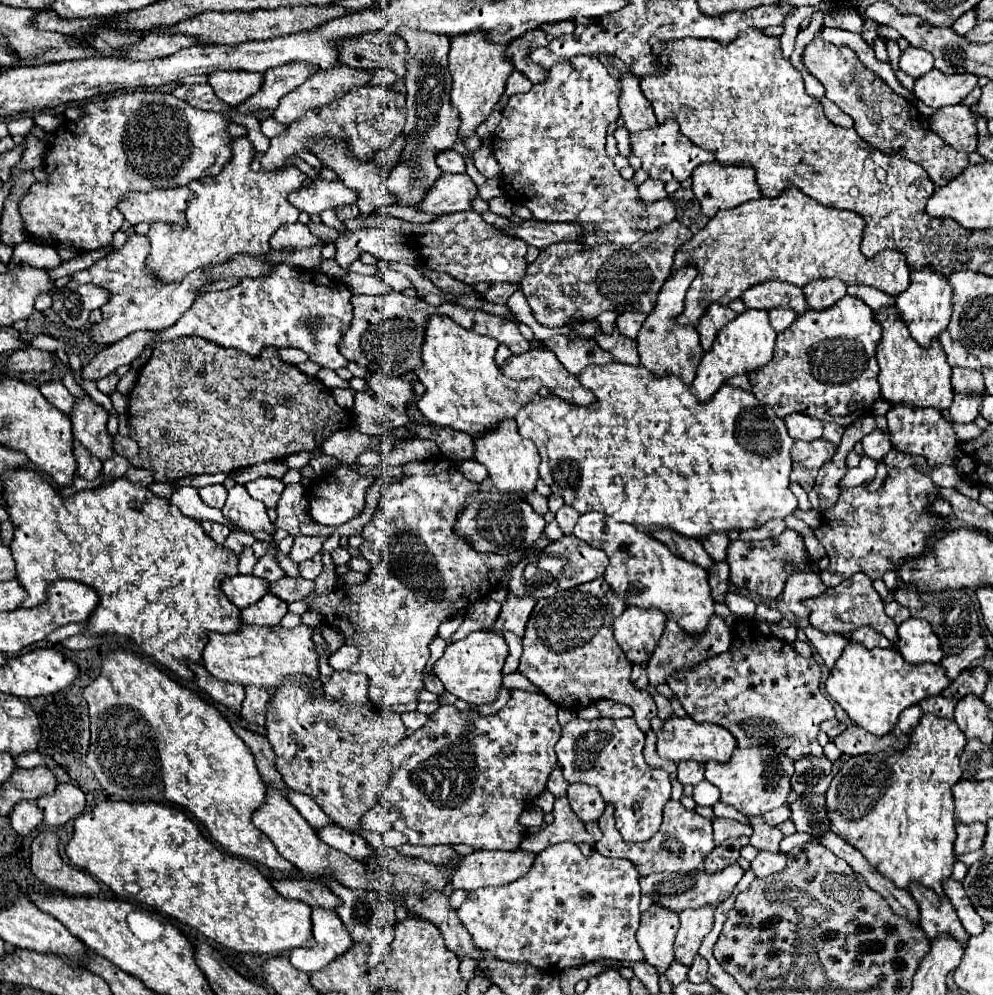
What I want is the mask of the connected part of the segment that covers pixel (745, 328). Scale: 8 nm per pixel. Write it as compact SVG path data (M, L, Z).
M746 310L744 314L740 314L736 320L728 322L720 330L712 350L704 352L698 372L696 372L696 378L690 386L692 394L696 394L696 398L700 402L706 402L708 398L712 398L712 394L716 394L716 390L720 386L726 384L728 378L740 376L740 374L746 376L752 370L766 366L772 360L774 342L776 342L776 332L772 330L772 326L768 322L768 312L766 310Z

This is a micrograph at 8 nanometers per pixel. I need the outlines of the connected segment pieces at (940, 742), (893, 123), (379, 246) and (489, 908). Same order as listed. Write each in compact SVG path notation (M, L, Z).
M924 714L904 750L886 748L876 754L852 756L848 762L842 764L840 772L832 778L826 792L826 810L828 822L832 822L832 832L844 838L856 850L860 850L860 854L870 862L870 866L876 868L884 878L894 882L898 888L908 892L910 884L918 882L944 898L942 884L952 874L952 866L956 862L952 786L960 780L958 760L964 746L966 738L954 720Z
M814 38L804 50L804 66L826 88L826 96L838 104L854 120L854 128L862 140L872 144L884 154L896 154L920 164L936 188L946 186L950 180L962 174L968 166L968 154L948 146L938 134L926 130L920 124L920 112L916 104L892 92L886 82L862 66L858 56L846 46L834 46L820 38Z
M362 228L354 230L336 240L334 260L344 270L360 258L360 252L370 252L378 260L396 260L410 266L418 266L418 254L412 250L410 242L402 234L394 234L382 228Z
M560 842L560 844L554 844L554 846L548 846L546 850L542 850L534 864L532 864L532 870L528 870L528 874L524 874L520 880L508 884L508 886L496 886L496 888L480 888L480 890L472 890L468 892L466 900L462 902L462 906L456 910L460 922L464 924L464 928L468 928L468 932L472 934L472 940L474 940L474 946L480 948L480 950L486 950L490 952L494 958L502 958L504 962L526 962L526 964L532 964L540 970L556 970L556 964L558 964L558 972L562 972L564 968L572 968L572 966L582 966L582 964L590 964L598 958L616 958L616 960L632 960L632 962L640 962L644 960L644 954L636 942L636 930L638 930L638 922L640 922L640 910L638 910L638 904L640 904L640 886L638 886L638 870L632 866L632 862L628 860L622 860L622 858L606 858L602 854L598 854L596 850L592 850L590 856L584 856L576 844L572 842Z

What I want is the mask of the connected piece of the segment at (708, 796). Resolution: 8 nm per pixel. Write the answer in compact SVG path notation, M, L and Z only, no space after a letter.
M702 780L700 784L694 786L692 798L694 798L694 802L698 806L714 806L718 802L718 798L720 798L720 792L718 792L718 788L714 784L710 784L708 780Z

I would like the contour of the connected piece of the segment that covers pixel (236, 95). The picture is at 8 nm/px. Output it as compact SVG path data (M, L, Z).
M216 72L208 76L208 84L214 88L216 96L228 106L242 104L248 96L256 94L262 86L262 74L254 72Z

